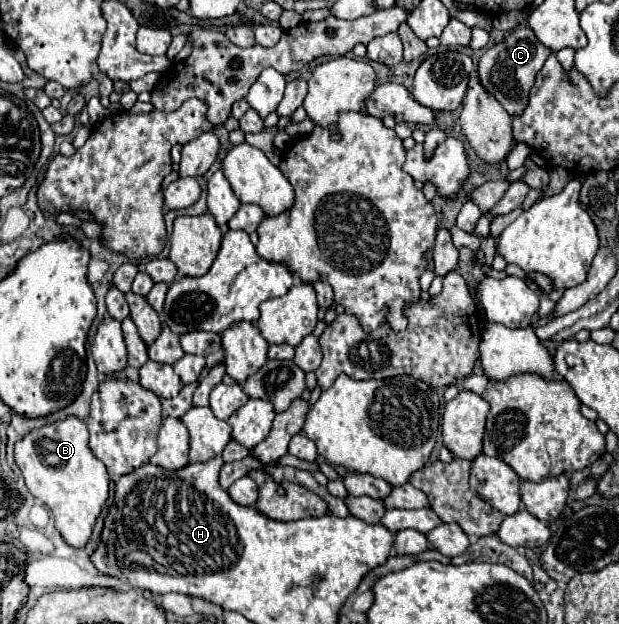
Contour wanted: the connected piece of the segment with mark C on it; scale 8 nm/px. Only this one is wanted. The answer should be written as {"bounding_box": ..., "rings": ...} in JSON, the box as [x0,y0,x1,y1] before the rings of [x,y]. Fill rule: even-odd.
{"bounding_box":[479,27,551,115],"rings":[[[517,27],[505,41],[487,49],[479,61],[479,81],[509,115],[521,115],[529,103],[529,89],[551,51],[543,47],[529,27]]]}

